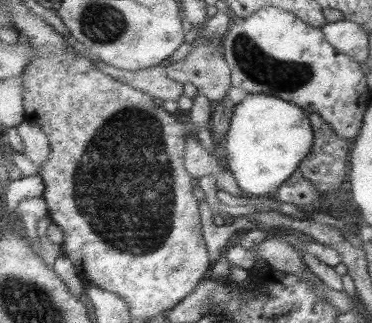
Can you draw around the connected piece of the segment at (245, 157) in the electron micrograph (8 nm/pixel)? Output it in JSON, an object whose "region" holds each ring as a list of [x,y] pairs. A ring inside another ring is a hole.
{"region":[[[249,94],[236,105],[228,131],[217,138],[221,142],[218,152],[222,155],[229,170],[235,175],[239,186],[246,193],[257,197],[277,192],[280,186],[296,173],[300,164],[308,158],[316,140],[308,115],[304,107],[271,94]]]}

